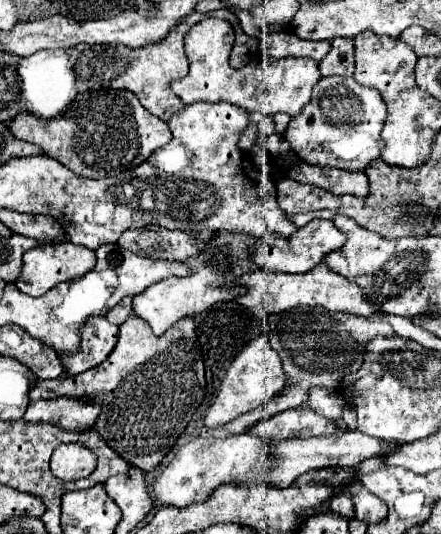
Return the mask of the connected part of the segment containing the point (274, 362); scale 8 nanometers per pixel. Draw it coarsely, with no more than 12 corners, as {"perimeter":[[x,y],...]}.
{"perimeter":[[264,335],[226,371],[206,427],[268,403],[284,387]]}

